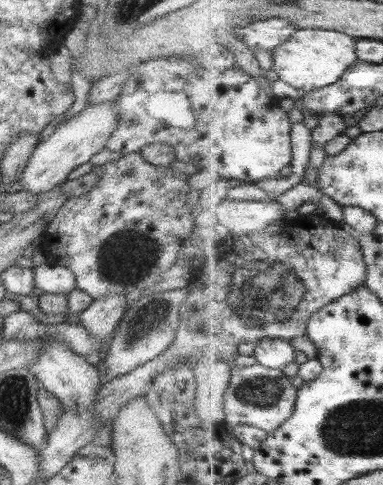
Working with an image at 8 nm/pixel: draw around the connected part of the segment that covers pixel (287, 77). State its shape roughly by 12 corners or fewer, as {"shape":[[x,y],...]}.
{"shape":[[299,29],[273,50],[280,80],[305,93],[358,62],[357,39]]}

